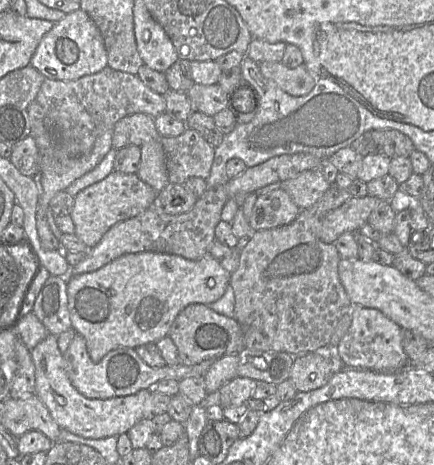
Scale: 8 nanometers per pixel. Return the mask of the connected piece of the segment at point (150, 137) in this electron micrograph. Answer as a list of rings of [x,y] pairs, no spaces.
[[[136,113],[123,117],[113,127],[112,148],[135,145],[141,147],[150,141],[160,140],[154,117]]]

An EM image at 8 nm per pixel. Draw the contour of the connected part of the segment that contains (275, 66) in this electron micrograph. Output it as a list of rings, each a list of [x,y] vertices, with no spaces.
[[[265,61],[259,63],[263,76],[275,82],[282,90],[292,96],[305,96],[315,86],[316,78],[302,64],[296,68],[288,68],[280,62]]]

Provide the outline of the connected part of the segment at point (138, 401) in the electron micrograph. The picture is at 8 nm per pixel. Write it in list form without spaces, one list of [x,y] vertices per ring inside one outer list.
[[[48,336],[31,351],[35,366],[35,395],[45,404],[60,428],[84,438],[100,439],[118,436],[144,418],[144,404],[150,389],[135,394],[108,399],[90,399],[83,396],[71,383],[64,368],[63,354],[57,344],[57,336]]]

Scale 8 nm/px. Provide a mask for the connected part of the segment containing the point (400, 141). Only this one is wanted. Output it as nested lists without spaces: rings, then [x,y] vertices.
[[[395,129],[367,131],[356,139],[350,147],[362,157],[386,155],[390,159],[408,157],[415,150],[412,140]]]

